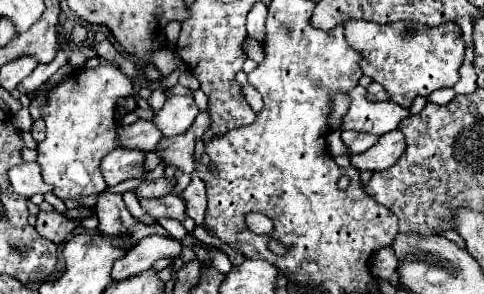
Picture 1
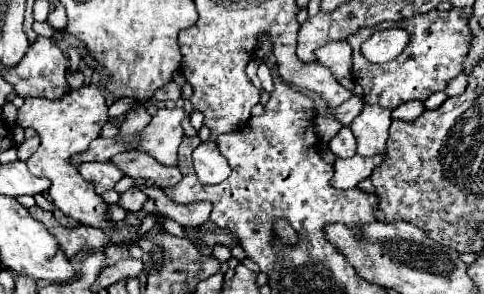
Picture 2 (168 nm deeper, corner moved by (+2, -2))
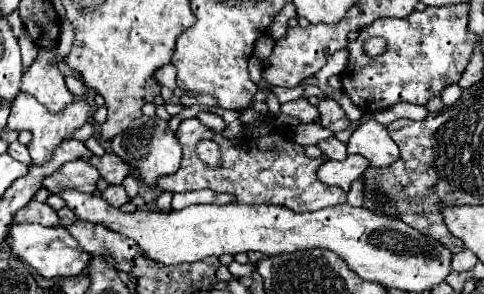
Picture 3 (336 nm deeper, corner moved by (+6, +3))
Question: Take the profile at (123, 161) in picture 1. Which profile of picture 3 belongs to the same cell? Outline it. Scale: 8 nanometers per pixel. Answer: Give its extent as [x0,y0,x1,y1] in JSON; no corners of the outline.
[42,159,100,193]

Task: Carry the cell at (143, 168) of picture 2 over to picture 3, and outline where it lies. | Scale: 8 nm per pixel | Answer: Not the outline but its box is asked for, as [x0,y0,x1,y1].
[90,153,132,185]

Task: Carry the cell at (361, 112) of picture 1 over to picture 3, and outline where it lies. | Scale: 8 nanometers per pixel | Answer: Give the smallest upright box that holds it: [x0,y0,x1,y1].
[348,113,400,167]

